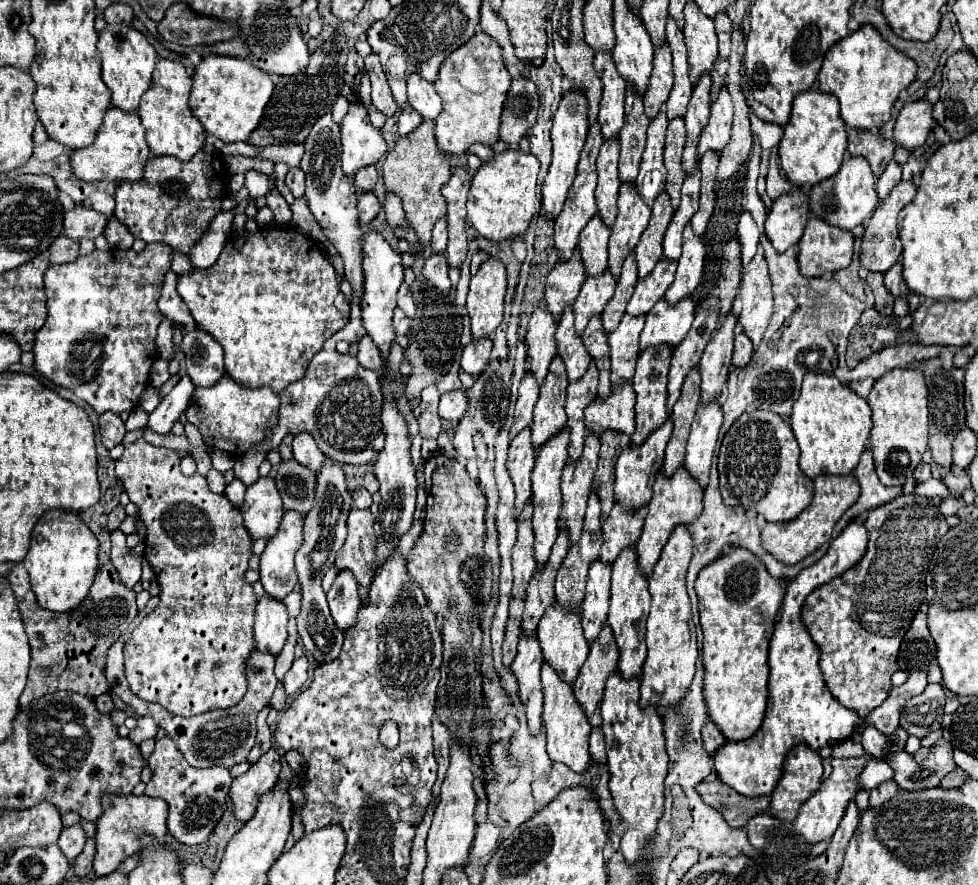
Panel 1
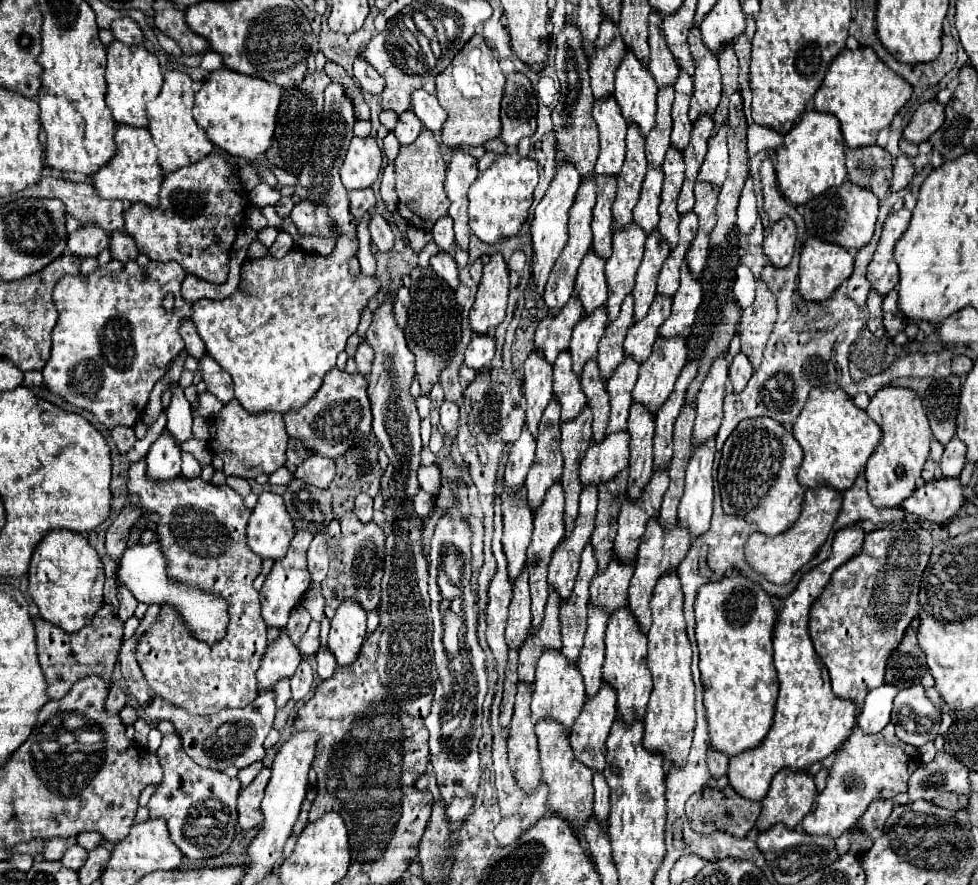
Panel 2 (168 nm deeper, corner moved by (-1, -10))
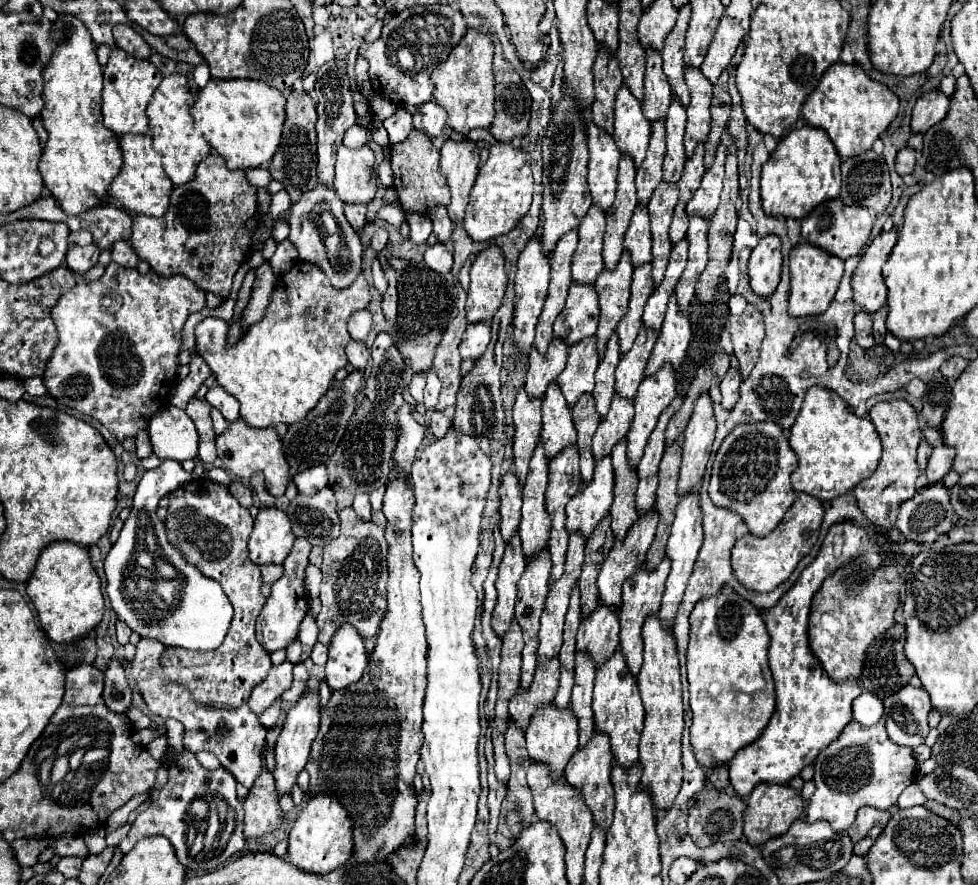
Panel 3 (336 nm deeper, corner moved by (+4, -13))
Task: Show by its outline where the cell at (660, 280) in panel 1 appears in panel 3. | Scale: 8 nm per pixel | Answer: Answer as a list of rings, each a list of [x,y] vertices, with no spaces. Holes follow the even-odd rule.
[[[641,326],[633,348],[627,354],[621,354],[619,366],[615,370],[615,390],[621,396],[633,398],[637,394],[637,386],[643,380],[647,358],[653,350],[653,342],[657,340],[657,334],[659,334],[657,330]]]

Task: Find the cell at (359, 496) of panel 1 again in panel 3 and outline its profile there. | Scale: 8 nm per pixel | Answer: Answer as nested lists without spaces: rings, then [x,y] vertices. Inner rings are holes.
[[[357,494],[353,500],[353,510],[361,520],[371,520],[371,504],[367,494]]]

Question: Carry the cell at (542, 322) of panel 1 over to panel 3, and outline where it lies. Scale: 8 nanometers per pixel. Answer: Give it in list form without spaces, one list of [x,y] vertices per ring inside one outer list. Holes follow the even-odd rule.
[[[523,386],[517,390],[517,400],[513,406],[513,424],[515,424],[513,470],[521,482],[525,482],[529,460],[541,434],[541,402],[543,402],[541,398],[531,398]]]

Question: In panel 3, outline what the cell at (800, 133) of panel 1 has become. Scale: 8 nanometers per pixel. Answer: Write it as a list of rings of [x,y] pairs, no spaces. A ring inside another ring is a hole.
[[[803,126],[791,130],[779,140],[777,150],[765,162],[761,172],[761,200],[767,214],[781,214],[787,218],[803,218],[819,202],[837,198],[841,188],[841,158],[821,128]]]

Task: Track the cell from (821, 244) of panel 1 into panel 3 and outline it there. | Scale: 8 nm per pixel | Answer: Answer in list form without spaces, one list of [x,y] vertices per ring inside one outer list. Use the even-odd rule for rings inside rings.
[[[801,242],[789,254],[789,270],[791,270],[789,314],[791,316],[817,316],[825,312],[841,282],[843,260],[833,254],[827,254],[825,250],[817,246],[811,246],[809,242]]]

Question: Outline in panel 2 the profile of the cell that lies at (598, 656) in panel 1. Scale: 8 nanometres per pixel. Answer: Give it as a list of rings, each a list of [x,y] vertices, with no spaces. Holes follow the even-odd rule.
[[[602,683],[598,695],[586,699],[584,709],[570,733],[570,745],[576,759],[592,771],[604,771],[606,739],[616,717],[616,693],[610,685],[606,687],[606,683]]]

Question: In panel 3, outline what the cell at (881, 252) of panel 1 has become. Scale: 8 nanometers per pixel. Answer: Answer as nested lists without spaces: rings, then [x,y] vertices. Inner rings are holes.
[[[895,230],[877,234],[877,238],[869,244],[869,248],[861,256],[853,272],[853,278],[851,278],[853,300],[859,302],[861,308],[867,310],[869,314],[877,312],[887,300],[887,288],[883,282],[881,268],[889,258],[895,242],[897,242]]]

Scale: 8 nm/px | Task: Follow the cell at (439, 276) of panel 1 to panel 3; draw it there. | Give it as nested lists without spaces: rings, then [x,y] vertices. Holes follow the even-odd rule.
[[[439,242],[435,246],[429,246],[425,252],[425,264],[431,270],[435,270],[437,274],[447,276],[451,272],[451,266],[453,266],[453,254],[451,254],[449,246],[439,244]]]

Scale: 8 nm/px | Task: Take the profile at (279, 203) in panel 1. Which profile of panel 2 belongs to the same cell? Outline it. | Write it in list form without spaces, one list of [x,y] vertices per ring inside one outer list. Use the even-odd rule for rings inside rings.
[[[280,231],[276,243],[270,247],[270,255],[272,255],[274,259],[282,259],[282,257],[292,249],[292,245],[294,245],[292,237],[290,237],[286,231]]]

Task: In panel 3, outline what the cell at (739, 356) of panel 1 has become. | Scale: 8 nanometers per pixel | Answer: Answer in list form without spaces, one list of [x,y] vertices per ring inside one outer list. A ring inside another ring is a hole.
[[[731,366],[719,384],[721,394],[723,394],[723,400],[721,400],[723,408],[731,410],[735,406],[735,402],[739,400],[739,384],[741,384],[741,372],[739,372],[739,368]]]

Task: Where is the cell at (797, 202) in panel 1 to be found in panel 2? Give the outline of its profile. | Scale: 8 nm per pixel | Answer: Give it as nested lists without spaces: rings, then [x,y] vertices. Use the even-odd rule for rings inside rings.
[[[784,217],[784,219],[780,219],[778,223],[772,225],[770,233],[764,237],[762,249],[764,249],[766,259],[774,267],[782,269],[792,259],[794,243],[796,243],[796,225],[790,217]]]

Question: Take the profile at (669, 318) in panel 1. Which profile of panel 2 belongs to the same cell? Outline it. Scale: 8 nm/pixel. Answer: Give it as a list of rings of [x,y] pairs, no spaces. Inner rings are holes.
[[[656,339],[652,355],[640,365],[640,375],[632,391],[632,401],[656,413],[686,365],[686,343],[682,339]]]

